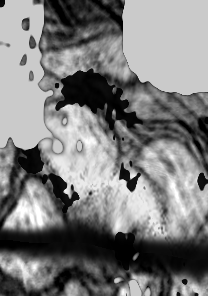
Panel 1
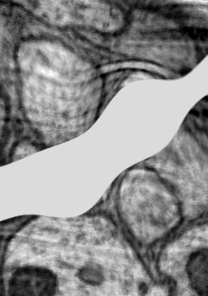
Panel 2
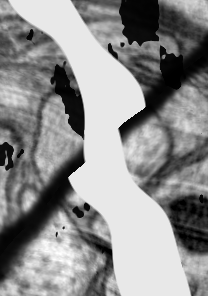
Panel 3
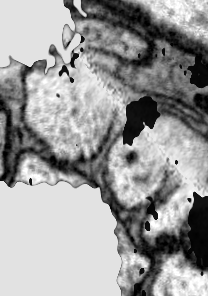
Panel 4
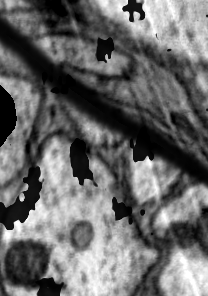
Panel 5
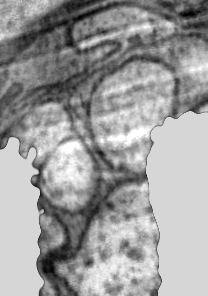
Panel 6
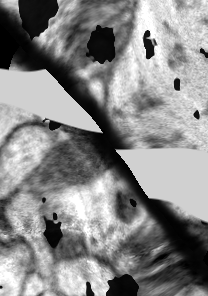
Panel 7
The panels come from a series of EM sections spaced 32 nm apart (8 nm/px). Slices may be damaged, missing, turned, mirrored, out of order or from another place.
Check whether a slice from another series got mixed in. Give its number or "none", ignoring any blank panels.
7

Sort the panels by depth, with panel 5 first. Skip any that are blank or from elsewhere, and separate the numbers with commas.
5, 4, 1, 2, 6, 3

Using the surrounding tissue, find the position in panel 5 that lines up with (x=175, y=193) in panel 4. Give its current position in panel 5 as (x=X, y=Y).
(x=189, y=187)

